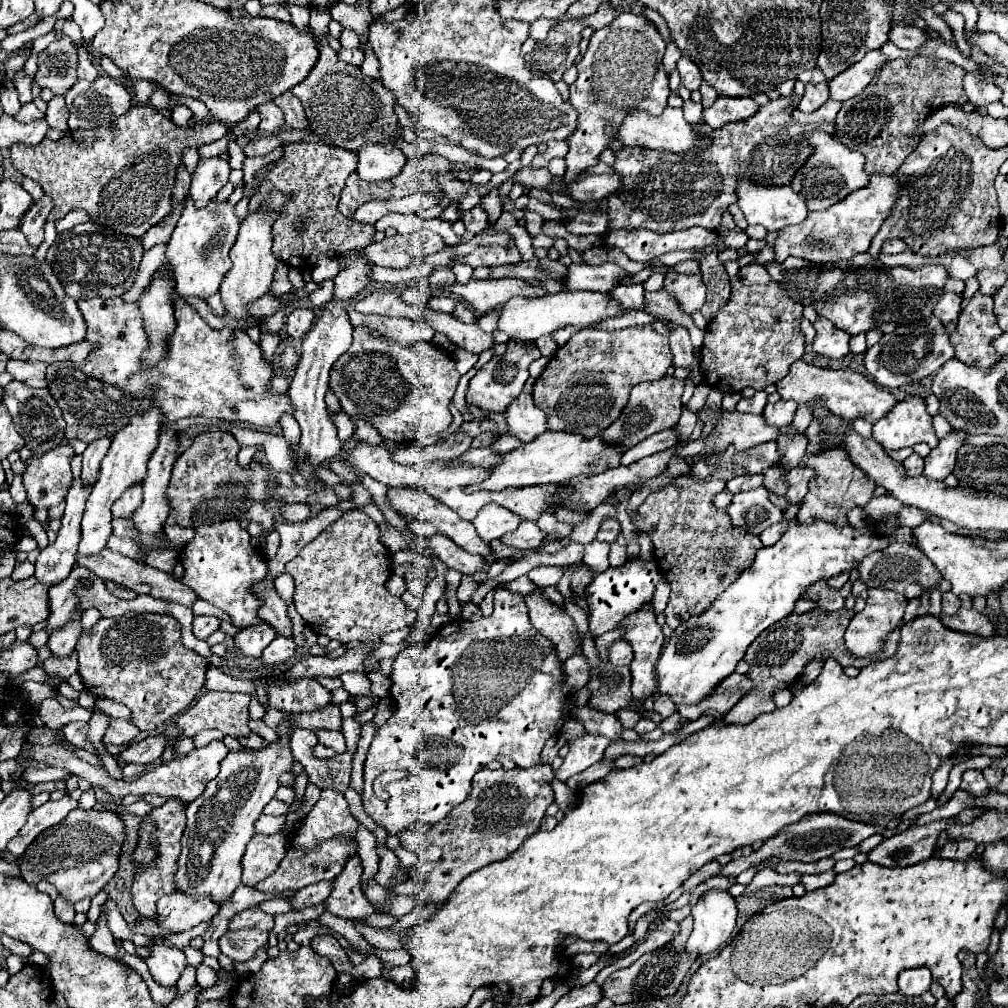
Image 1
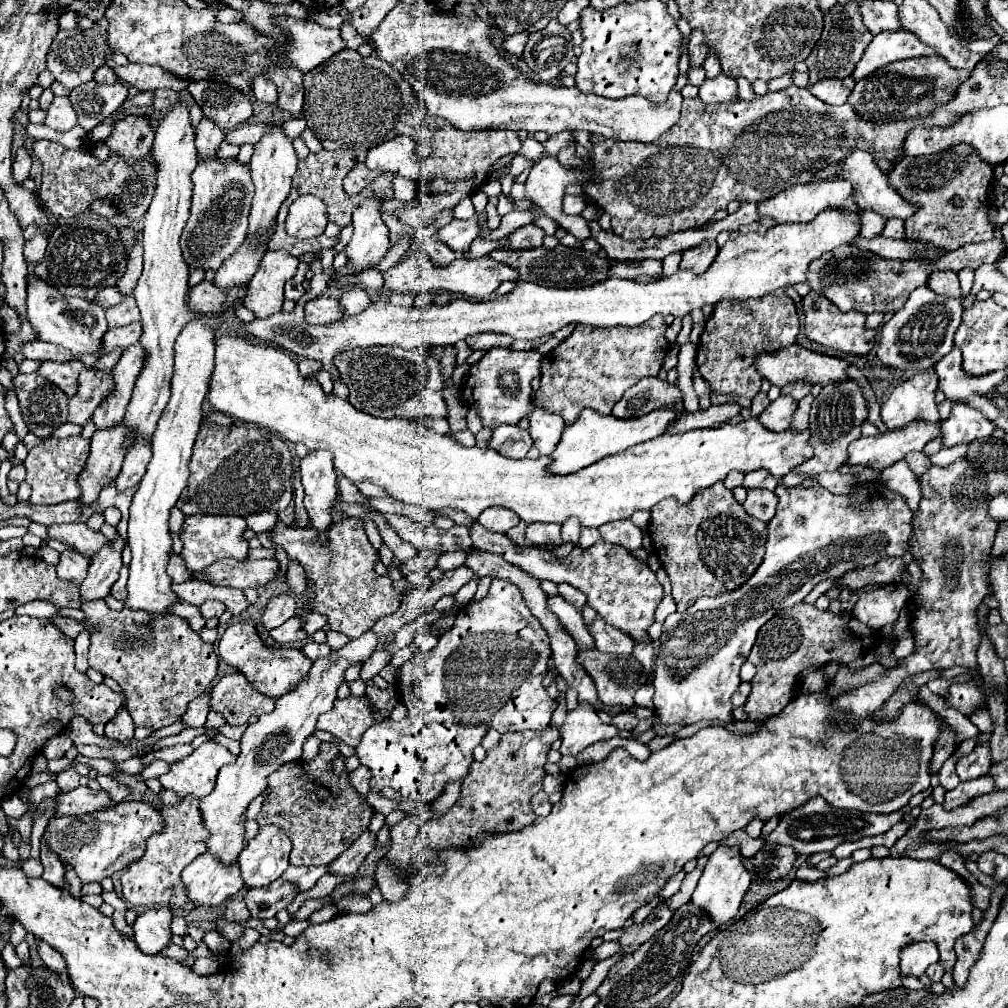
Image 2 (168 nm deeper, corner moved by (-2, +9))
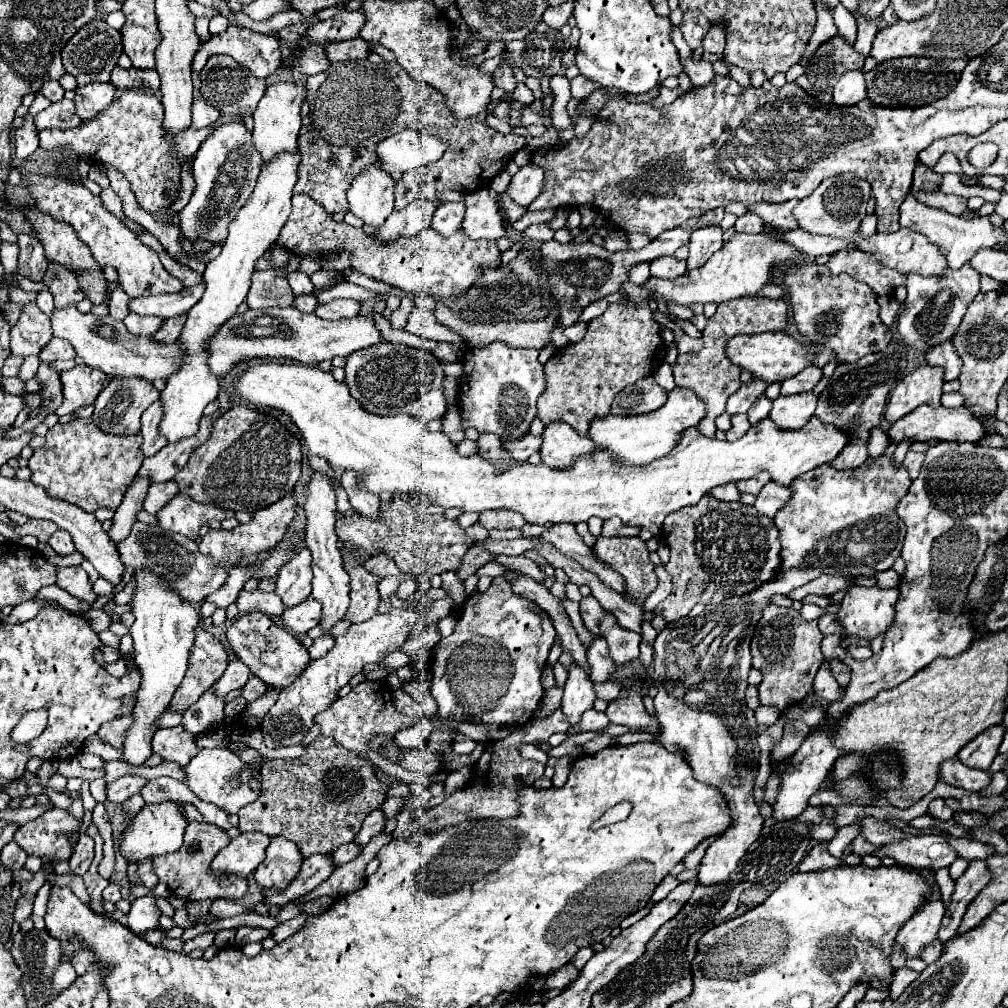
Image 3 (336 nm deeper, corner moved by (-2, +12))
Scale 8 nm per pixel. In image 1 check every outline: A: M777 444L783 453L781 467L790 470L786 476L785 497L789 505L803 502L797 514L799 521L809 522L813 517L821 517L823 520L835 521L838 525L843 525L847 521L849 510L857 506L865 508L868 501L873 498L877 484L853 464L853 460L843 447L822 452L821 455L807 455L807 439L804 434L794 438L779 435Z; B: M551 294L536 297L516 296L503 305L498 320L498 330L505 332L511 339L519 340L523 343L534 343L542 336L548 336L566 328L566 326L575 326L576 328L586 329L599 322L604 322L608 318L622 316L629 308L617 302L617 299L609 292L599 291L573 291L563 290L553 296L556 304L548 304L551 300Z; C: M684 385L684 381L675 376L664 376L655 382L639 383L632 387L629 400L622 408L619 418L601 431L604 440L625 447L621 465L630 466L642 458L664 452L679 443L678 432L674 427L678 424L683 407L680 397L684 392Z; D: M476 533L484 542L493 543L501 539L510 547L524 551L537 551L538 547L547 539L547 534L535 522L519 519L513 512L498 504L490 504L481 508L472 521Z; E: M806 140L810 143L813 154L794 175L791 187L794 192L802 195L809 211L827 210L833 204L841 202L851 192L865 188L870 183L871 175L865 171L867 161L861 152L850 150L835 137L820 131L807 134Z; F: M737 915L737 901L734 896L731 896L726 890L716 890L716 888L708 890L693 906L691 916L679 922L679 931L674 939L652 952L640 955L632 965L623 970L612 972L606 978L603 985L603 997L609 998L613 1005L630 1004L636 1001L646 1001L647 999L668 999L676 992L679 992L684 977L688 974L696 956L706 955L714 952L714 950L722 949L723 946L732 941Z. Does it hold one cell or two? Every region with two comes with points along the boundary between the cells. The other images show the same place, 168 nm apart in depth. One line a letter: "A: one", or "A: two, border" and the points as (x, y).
A: two, border (789, 469), (808, 465), (816, 472), (816, 476), (809, 482), (803, 501)
B: one
C: two, border (673, 428), (661, 429), (625, 449)
D: two, border (523, 520), (515, 529), (507, 532), (501, 539)
E: one
F: two, border (691, 916), (692, 928), (685, 945), (689, 952), (693, 952), (696, 955)

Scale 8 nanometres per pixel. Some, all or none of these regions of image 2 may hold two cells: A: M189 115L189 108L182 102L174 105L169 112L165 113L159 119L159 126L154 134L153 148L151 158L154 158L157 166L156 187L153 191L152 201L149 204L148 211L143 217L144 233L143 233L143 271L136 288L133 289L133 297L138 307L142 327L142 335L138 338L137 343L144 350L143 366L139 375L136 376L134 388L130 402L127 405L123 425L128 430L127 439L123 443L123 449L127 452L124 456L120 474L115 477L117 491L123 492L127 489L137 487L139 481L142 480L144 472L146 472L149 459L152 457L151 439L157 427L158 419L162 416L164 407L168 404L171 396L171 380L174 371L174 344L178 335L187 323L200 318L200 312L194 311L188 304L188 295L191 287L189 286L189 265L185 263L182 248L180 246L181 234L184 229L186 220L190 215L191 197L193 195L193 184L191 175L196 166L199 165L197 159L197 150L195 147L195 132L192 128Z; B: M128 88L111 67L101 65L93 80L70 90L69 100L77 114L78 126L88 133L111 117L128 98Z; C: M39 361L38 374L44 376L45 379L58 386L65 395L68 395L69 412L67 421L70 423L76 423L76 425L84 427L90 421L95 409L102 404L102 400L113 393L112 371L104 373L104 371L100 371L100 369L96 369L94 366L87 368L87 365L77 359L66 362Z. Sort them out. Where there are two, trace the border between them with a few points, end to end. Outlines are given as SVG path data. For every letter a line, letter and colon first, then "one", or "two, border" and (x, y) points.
A: two, border (149, 443), (140, 439), (126, 451)
B: two, border (93, 80), (103, 83), (120, 81)
C: two, border (87, 368), (84, 368), (77, 375), (75, 392), (68, 397)

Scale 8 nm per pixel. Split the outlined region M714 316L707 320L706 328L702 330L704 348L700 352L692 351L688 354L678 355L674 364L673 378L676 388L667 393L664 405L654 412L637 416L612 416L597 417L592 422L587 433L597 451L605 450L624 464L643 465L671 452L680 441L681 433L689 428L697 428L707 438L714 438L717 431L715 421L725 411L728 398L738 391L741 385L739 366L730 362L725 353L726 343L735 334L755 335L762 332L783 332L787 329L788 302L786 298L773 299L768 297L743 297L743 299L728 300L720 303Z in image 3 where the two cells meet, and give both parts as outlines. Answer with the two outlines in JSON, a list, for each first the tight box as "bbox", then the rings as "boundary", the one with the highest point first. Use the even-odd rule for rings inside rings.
[{"bbox":[674,297,788,438],"boundary":[[[743,297],[720,303],[714,316],[707,320],[702,330],[704,348],[700,352],[692,351],[678,355],[674,364],[674,383],[680,388],[689,388],[698,398],[702,399],[707,408],[707,416],[699,423],[697,430],[714,438],[717,431],[715,421],[725,411],[728,398],[738,391],[741,385],[739,366],[730,362],[725,353],[726,343],[735,334],[755,335],[762,332],[783,332],[787,329],[788,302],[786,298],[773,299],[768,297]]]},{"bbox":[587,387,707,465],"boundary":[[[676,387],[667,393],[664,405],[654,412],[637,416],[597,417],[587,433],[597,451],[605,450],[624,464],[643,465],[671,452],[680,441],[681,433],[689,428],[697,428],[707,416],[707,408],[702,399],[689,388]]]}]

